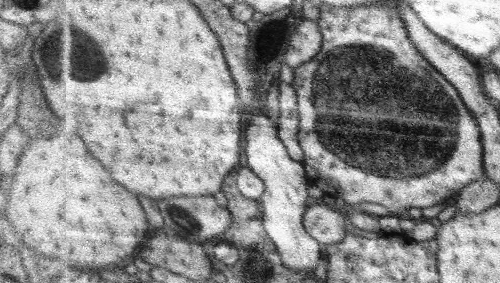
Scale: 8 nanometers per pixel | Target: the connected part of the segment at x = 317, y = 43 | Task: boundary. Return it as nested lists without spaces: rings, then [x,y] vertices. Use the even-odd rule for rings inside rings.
[[[305,19],[298,26],[298,31],[292,35],[290,49],[286,54],[287,64],[297,70],[321,53],[324,44],[321,25],[317,21]]]

